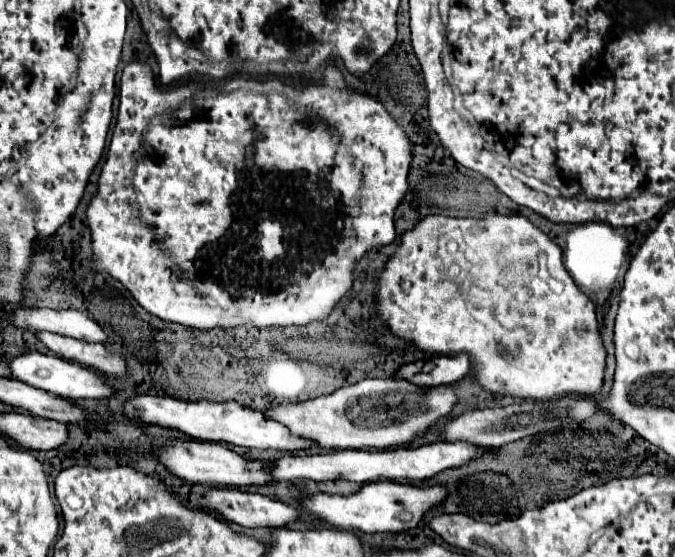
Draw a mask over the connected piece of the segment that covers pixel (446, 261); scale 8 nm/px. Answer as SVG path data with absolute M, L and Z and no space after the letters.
M427 216L423 218L413 230L403 234L401 246L395 252L395 258L387 262L387 268L379 274L379 298L377 298L377 310L381 314L381 320L391 328L393 334L407 338L421 350L431 352L443 352L443 354L469 354L475 366L477 382L497 394L511 394L511 396L523 396L533 400L555 400L567 394L577 396L595 396L601 390L603 384L603 372L605 372L605 348L601 344L601 336L597 330L597 318L593 302L575 286L573 278L567 274L563 266L563 252L561 248L551 242L539 228L535 228L527 218L523 216L487 216L481 220L475 218L445 218L445 216Z

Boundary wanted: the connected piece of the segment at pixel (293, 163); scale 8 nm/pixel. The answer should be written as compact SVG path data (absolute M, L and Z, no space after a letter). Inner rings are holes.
M129 62L123 68L119 87L119 114L117 124L113 130L113 138L109 144L107 160L101 168L99 176L99 188L97 194L87 204L87 226L91 230L91 246L93 246L93 260L91 268L97 274L109 274L115 280L119 280L129 294L137 300L137 304L147 310L149 314L163 318L165 322L175 322L181 326L187 326L191 330L233 330L237 326L307 326L311 322L325 320L337 302L353 288L353 272L363 258L365 252L369 252L373 246L387 246L395 240L395 224L393 214L397 206L403 202L407 194L407 176L413 160L413 150L407 132L393 120L393 116L383 108L381 102L373 100L371 96L349 88L343 82L341 70L329 62L317 82L307 82L305 86L295 86L295 96L283 94L277 90L267 90L265 86L277 88L277 86L289 86L285 82L279 82L277 78L269 78L265 82L255 84L255 92L247 92L245 88L237 90L219 90L209 86L199 86L197 82L187 82L181 86L160 88L155 82L153 70L139 62ZM153 118L161 118L163 126L169 128L169 138L165 138L159 146L145 152L145 134ZM207 168L213 168L211 172L211 184L207 190ZM135 206L139 206L139 218L133 216ZM265 218L279 218L283 224L291 226L291 234L285 240L287 252L277 262L269 262L263 258L261 248L257 244L257 226Z

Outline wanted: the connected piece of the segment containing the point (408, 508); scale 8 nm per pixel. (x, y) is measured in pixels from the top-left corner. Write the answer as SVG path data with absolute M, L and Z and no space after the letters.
M371 482L365 484L359 494L351 496L329 496L329 494L315 494L303 498L299 504L303 510L323 518L335 528L347 530L363 530L363 532L405 532L415 528L423 516L437 506L443 506L449 496L445 486L411 486L399 482Z

